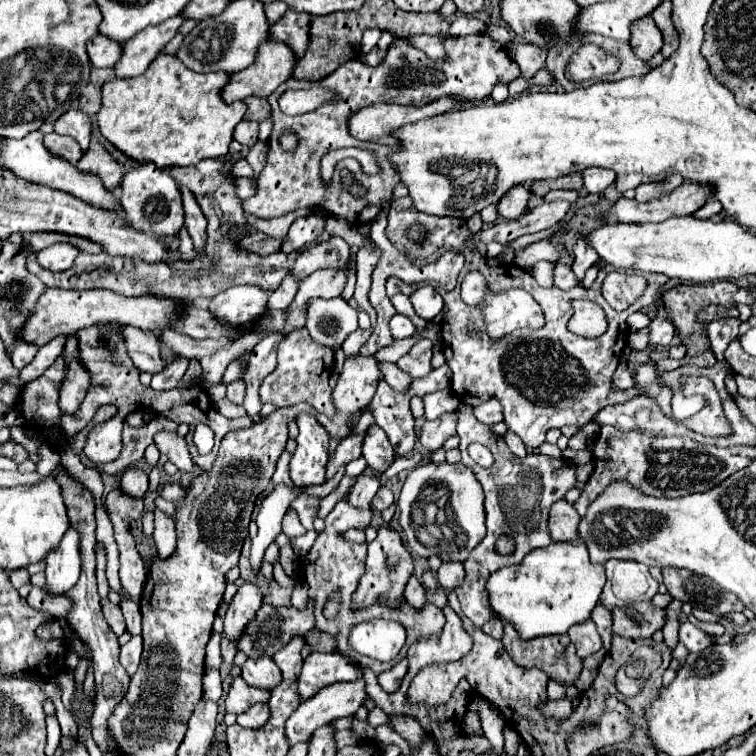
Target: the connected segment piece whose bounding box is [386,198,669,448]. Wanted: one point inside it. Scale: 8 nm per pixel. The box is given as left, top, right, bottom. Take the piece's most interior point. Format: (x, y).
(545, 379)

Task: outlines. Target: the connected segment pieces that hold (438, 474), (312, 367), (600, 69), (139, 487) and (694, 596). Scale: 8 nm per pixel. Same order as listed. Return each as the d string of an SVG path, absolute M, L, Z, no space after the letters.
M428 462L416 466L402 486L398 510L398 522L406 534L408 546L422 558L438 556L444 562L464 562L486 536L484 492L474 472L470 472L462 462Z
M302 328L298 332L292 332L278 346L278 366L276 366L276 370L270 376L266 376L262 386L260 386L262 404L270 402L278 408L284 408L284 406L294 406L298 402L308 402L318 412L330 416L330 412L334 412L334 406L330 404L332 388L328 386L332 364L334 364L334 350L332 348L316 344L310 338L310 334L306 332L306 328Z
M582 44L566 64L566 78L572 82L586 82L612 74L618 66L620 62L612 58L612 54L604 54L596 44Z
M132 466L132 468L128 468L128 470L124 472L122 482L120 482L120 488L122 488L126 494L134 496L134 498L142 498L144 492L148 490L148 482L150 482L148 472L146 472L144 468Z
M664 568L662 576L668 594L684 604L690 604L692 608L700 608L716 616L742 612L746 608L732 592L722 590L710 578L686 570L674 570L674 568Z

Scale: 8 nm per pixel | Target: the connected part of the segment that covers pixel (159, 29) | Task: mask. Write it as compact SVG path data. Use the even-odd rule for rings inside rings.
M174 16L170 20L164 20L162 24L144 28L130 40L122 44L122 56L114 64L114 72L118 78L134 78L142 74L150 62L158 56L160 48L172 40L182 24L182 16Z

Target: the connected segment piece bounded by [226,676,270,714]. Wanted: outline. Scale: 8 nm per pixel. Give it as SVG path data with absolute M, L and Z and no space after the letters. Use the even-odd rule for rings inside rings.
M240 676L234 678L228 698L226 698L226 712L232 714L242 714L246 712L250 706L258 704L258 702L268 702L270 700L270 692L264 688L256 688L246 684Z

